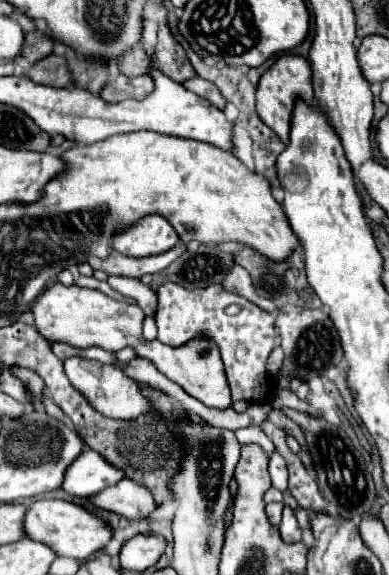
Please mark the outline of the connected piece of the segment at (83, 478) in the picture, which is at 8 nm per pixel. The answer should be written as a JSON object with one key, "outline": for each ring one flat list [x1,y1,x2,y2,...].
{"outline":[[86,447,66,471,62,489,76,497,92,497,122,479,122,469,114,469,114,465,110,465,100,453,94,453]]}

